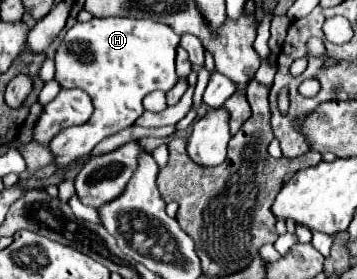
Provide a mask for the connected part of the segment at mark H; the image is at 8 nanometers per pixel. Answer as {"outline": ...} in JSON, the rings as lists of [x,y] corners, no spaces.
{"outline":[[[93,17],[87,23],[75,23],[55,53],[55,81],[61,89],[83,89],[92,99],[94,111],[82,125],[67,127],[49,143],[55,169],[77,161],[109,135],[131,127],[143,115],[143,97],[155,89],[169,91],[177,83],[175,49],[179,35],[173,27],[153,19]]]}

